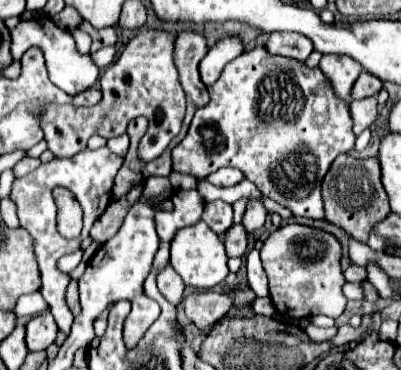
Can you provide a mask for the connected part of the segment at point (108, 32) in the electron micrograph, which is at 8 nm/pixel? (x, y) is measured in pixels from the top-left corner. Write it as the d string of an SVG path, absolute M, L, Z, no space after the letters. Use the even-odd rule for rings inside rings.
M82 20L78 28L90 34L90 38L92 38L92 52L96 52L96 50L100 50L100 48L104 48L104 46L116 44L116 32L114 32L114 28L96 30L96 28L92 28L90 22L86 22L86 20Z

